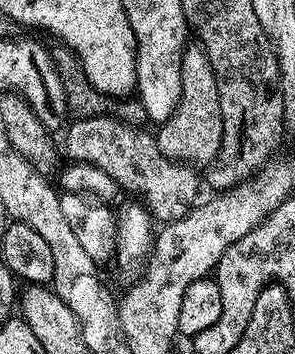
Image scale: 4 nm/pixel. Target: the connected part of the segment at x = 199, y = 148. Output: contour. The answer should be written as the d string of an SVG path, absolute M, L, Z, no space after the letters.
M192 44L182 58L182 92L176 110L159 123L154 137L162 156L171 162L182 162L193 168L207 168L218 156L222 144L222 100L218 96L218 80L210 68L206 52Z

